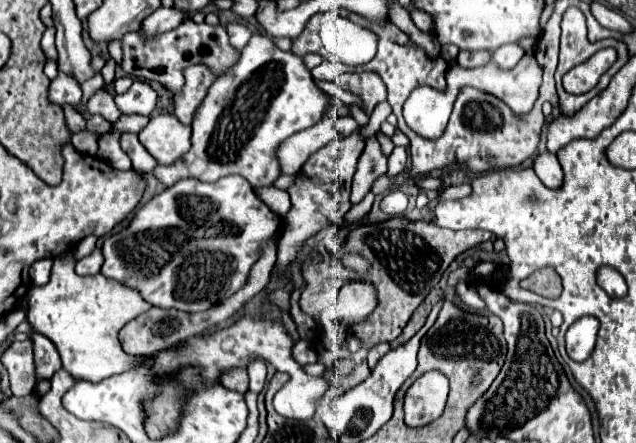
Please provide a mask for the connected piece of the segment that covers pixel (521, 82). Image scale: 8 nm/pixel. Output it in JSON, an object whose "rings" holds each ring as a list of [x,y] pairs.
{"rings":[[[527,52],[526,56],[512,70],[506,70],[506,76],[502,70],[478,70],[476,76],[446,76],[446,84],[452,94],[458,94],[458,90],[462,90],[464,86],[484,90],[486,94],[492,94],[492,96],[500,98],[504,104],[508,104],[512,108],[512,112],[526,114],[528,110],[532,110],[532,106],[538,98],[538,88],[542,84],[542,68],[536,62],[534,53]]]}

